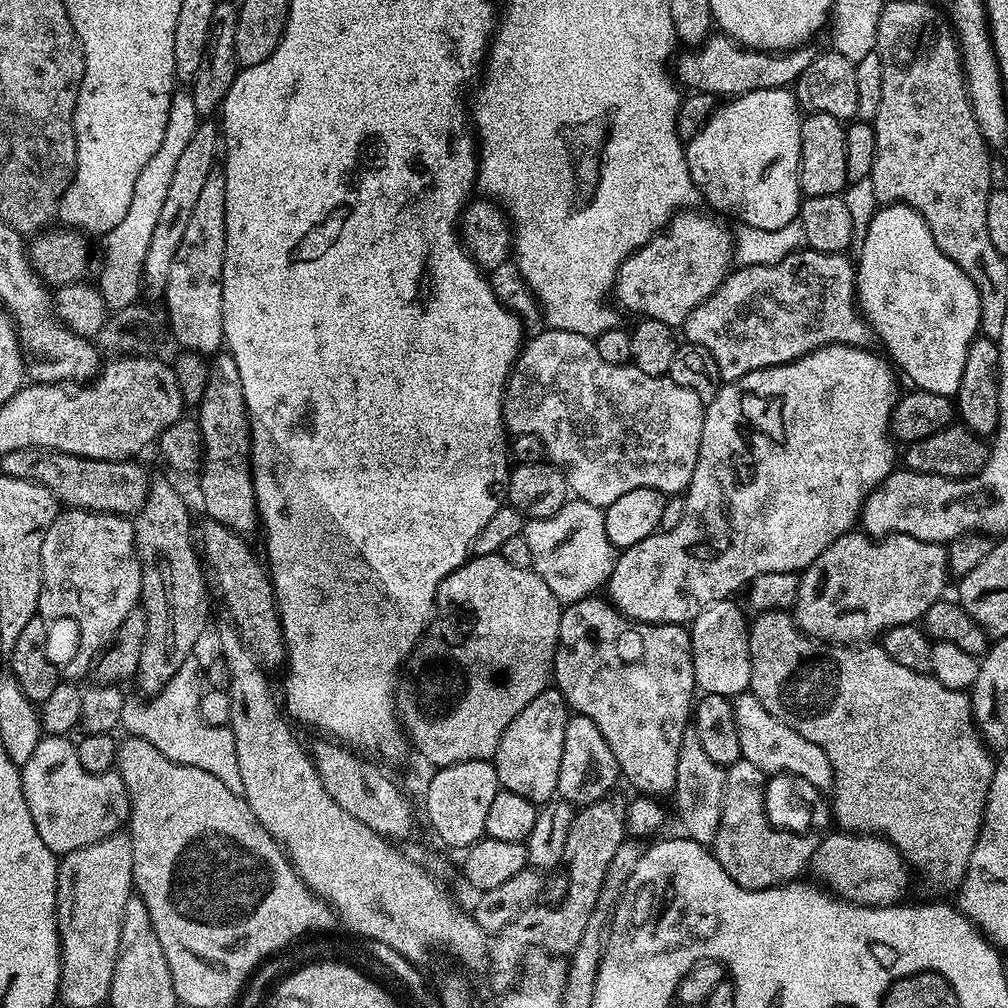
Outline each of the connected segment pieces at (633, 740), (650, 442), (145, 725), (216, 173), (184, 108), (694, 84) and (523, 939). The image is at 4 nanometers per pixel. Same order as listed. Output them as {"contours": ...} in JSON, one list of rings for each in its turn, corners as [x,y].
{"contours":[[[[593,594],[584,600],[567,605],[560,613],[558,626],[558,646],[556,647],[556,660],[552,663],[555,687],[560,689],[564,700],[573,713],[590,718],[598,730],[602,730],[602,738],[610,746],[614,758],[620,767],[620,775],[629,780],[637,789],[637,793],[653,798],[664,798],[664,795],[675,793],[676,779],[678,778],[678,750],[684,741],[684,735],[690,730],[690,717],[694,712],[694,697],[698,689],[694,678],[694,662],[692,661],[692,634],[683,624],[642,624],[639,620],[629,620],[620,613],[607,599]]],[[[545,327],[543,332],[531,337],[521,347],[516,361],[508,374],[508,382],[504,386],[504,426],[513,437],[522,434],[534,434],[542,438],[547,459],[560,469],[566,478],[571,495],[578,500],[585,500],[599,508],[607,508],[609,504],[618,502],[622,494],[630,494],[630,490],[649,488],[665,494],[680,494],[685,491],[694,478],[694,466],[698,466],[698,446],[702,442],[702,422],[706,405],[694,394],[694,390],[686,390],[686,386],[678,386],[669,376],[651,376],[642,374],[642,370],[633,368],[631,363],[611,364],[599,356],[595,339],[591,336],[574,334],[570,330],[558,330]]],[[[189,658],[182,662],[178,674],[174,674],[174,678],[170,678],[170,682],[166,682],[166,686],[162,686],[162,690],[148,698],[145,704],[140,700],[125,699],[120,724],[125,728],[125,733],[141,736],[161,754],[166,754],[166,758],[182,766],[198,766],[198,770],[214,774],[214,778],[218,778],[218,782],[223,782],[225,786],[230,786],[230,790],[242,793],[242,774],[238,774],[238,753],[234,751],[234,734],[231,727],[219,728],[216,724],[207,724],[204,721],[204,716],[200,713],[200,684],[202,688],[202,668],[195,664],[195,659]]],[[[217,166],[206,178],[202,186],[200,197],[194,206],[190,223],[174,254],[174,262],[170,262],[170,278],[166,282],[166,290],[162,297],[163,307],[166,309],[168,327],[171,339],[180,343],[179,347],[185,352],[197,352],[205,358],[221,351],[225,347],[224,331],[222,330],[222,266],[226,254],[226,178],[223,167]]],[[[176,90],[172,93],[170,110],[166,118],[166,134],[162,134],[162,146],[158,146],[154,158],[150,158],[142,174],[138,174],[138,183],[134,186],[134,198],[130,198],[130,207],[127,208],[122,222],[118,222],[118,226],[114,226],[114,230],[110,230],[103,237],[104,261],[100,264],[98,287],[104,299],[104,305],[109,310],[125,308],[141,299],[144,263],[150,247],[150,238],[154,235],[154,226],[158,223],[178,157],[182,155],[202,119],[200,111],[194,106],[191,91],[180,91]]],[[[723,34],[709,35],[703,44],[693,47],[691,50],[684,50],[674,64],[674,76],[685,89],[694,92],[709,92],[717,98],[731,98],[750,94],[754,90],[770,90],[771,88],[788,88],[795,85],[796,79],[810,66],[810,62],[818,55],[817,49],[812,46],[803,48],[792,48],[788,52],[756,52],[752,48],[741,48],[735,40]]],[[[610,794],[593,804],[585,804],[573,815],[570,834],[566,834],[564,855],[564,864],[566,869],[568,868],[568,897],[545,920],[534,921],[532,928],[526,929],[525,932],[520,926],[513,926],[503,928],[491,937],[486,964],[489,969],[492,967],[494,987],[500,988],[499,990],[513,987],[521,971],[520,963],[528,952],[528,944],[545,944],[546,947],[553,948],[556,951],[553,953],[556,954],[571,953],[572,949],[578,946],[578,938],[582,938],[582,930],[586,930],[590,914],[594,914],[594,906],[598,902],[598,894],[606,878],[606,866],[610,866],[618,846],[622,846],[626,839],[624,823],[628,805],[625,797],[616,795]]]]}

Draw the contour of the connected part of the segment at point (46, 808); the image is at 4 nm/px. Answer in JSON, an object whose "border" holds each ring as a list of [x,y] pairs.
{"border":[[[45,735],[22,765],[20,781],[38,838],[51,852],[67,854],[117,835],[130,815],[128,791],[119,772],[91,772],[78,762],[76,744],[68,736]]]}

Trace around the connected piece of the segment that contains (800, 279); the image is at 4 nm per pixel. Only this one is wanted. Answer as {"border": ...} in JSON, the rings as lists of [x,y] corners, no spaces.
{"border":[[[805,247],[773,264],[745,264],[729,271],[714,294],[690,310],[682,325],[683,339],[710,350],[724,382],[737,380],[759,368],[797,360],[827,344],[868,348],[874,340],[872,327],[860,314],[856,303],[856,265],[846,257],[844,252],[822,253]]]}

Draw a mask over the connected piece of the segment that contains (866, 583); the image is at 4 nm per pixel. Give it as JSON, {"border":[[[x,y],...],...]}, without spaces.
{"border":[[[853,530],[848,532],[842,538],[838,538],[830,546],[826,546],[826,550],[822,550],[822,554],[818,554],[818,558],[809,568],[803,569],[799,573],[800,585],[798,586],[798,594],[796,595],[796,603],[794,605],[794,619],[797,626],[807,636],[813,640],[827,642],[830,644],[842,644],[845,646],[860,646],[865,642],[872,642],[875,638],[883,637],[894,626],[902,626],[903,624],[915,624],[923,621],[926,610],[930,610],[930,606],[934,606],[934,602],[938,602],[945,595],[944,587],[950,583],[948,575],[948,549],[945,545],[935,544],[934,542],[922,542],[913,536],[906,534],[898,534],[891,532],[888,536],[873,538],[863,531]]]}

